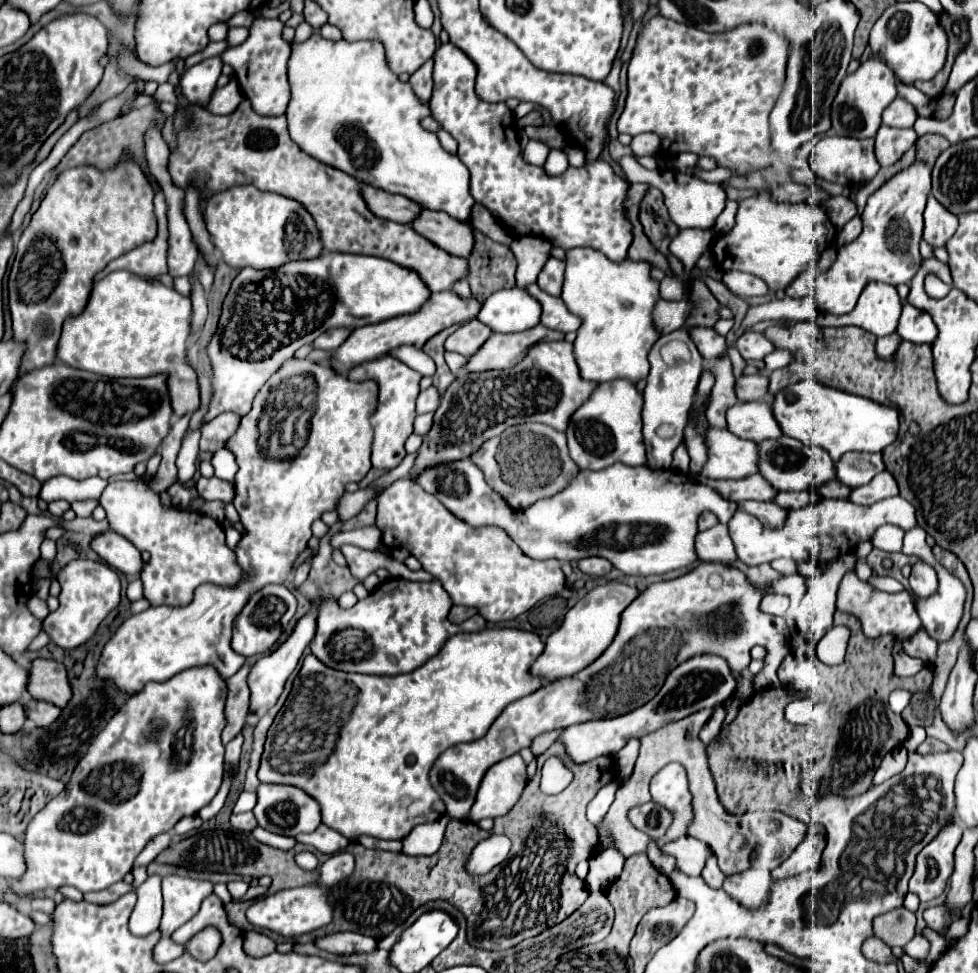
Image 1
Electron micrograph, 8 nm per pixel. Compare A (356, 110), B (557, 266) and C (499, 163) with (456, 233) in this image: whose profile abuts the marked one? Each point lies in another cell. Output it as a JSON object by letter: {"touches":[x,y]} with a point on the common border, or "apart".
{"A":{"touches":[447,214]},"B":"apart","C":"apart"}

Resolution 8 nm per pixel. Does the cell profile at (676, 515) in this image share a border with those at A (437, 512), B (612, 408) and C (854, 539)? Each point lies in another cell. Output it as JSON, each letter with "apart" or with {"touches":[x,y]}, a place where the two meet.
{"A":{"touches":[483,525]},"B":{"touches":[613,464]},"C":{"touches":[732,516]}}

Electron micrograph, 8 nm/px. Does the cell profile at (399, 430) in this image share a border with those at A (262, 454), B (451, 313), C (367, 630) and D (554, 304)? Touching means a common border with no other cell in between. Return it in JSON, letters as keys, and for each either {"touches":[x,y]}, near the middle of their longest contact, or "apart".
{"A":{"touches":[371,413]},"B":{"touches":[367,361]},"C":"apart","D":"apart"}

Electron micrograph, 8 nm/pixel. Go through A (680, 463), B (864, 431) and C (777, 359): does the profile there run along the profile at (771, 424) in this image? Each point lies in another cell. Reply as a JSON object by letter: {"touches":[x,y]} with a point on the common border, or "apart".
{"A":"apart","B":{"touches":[775,417]},"C":"apart"}

